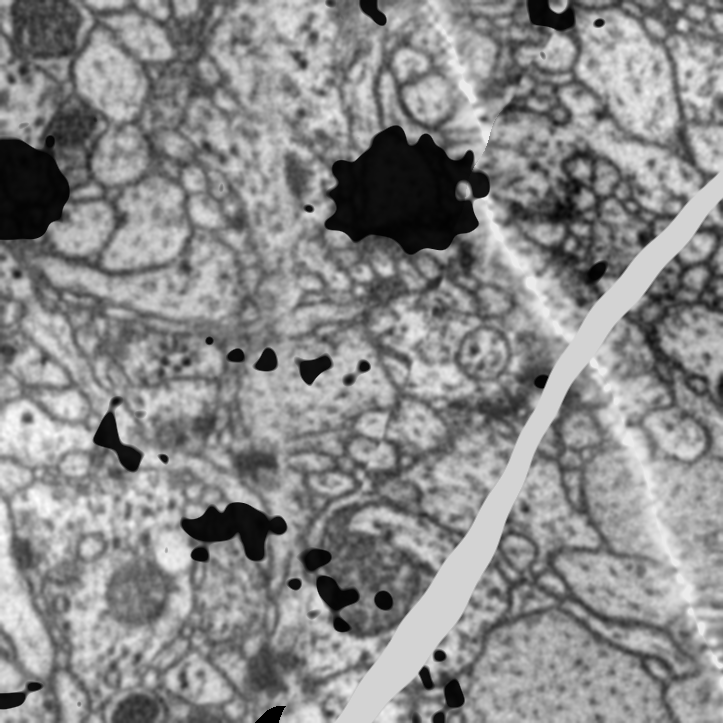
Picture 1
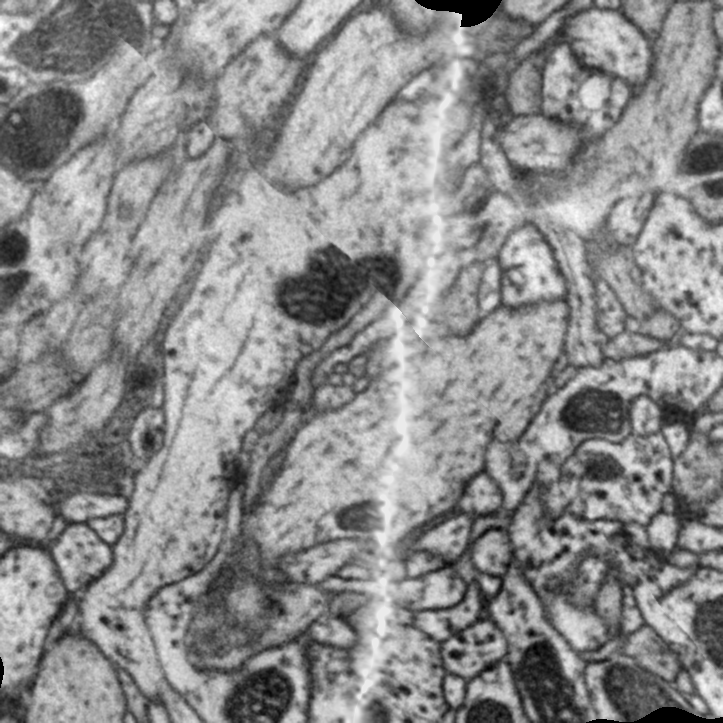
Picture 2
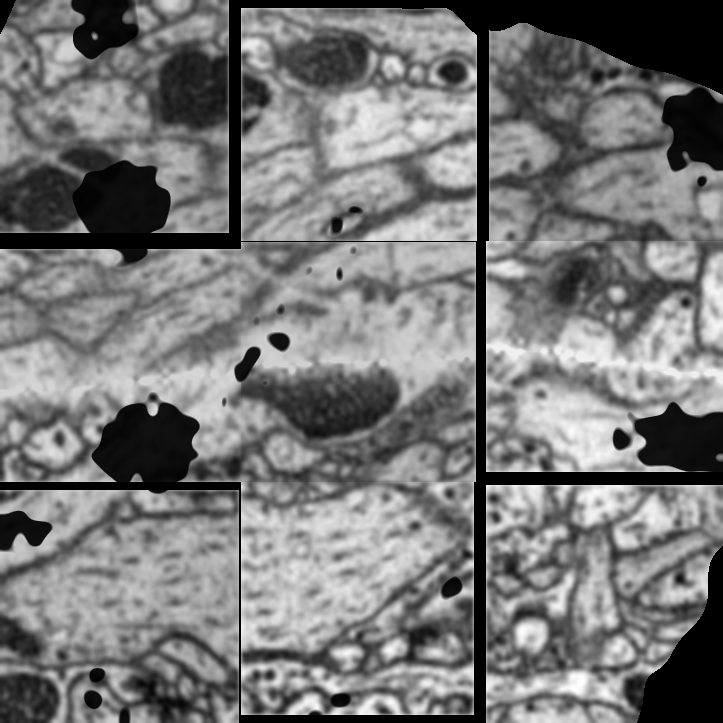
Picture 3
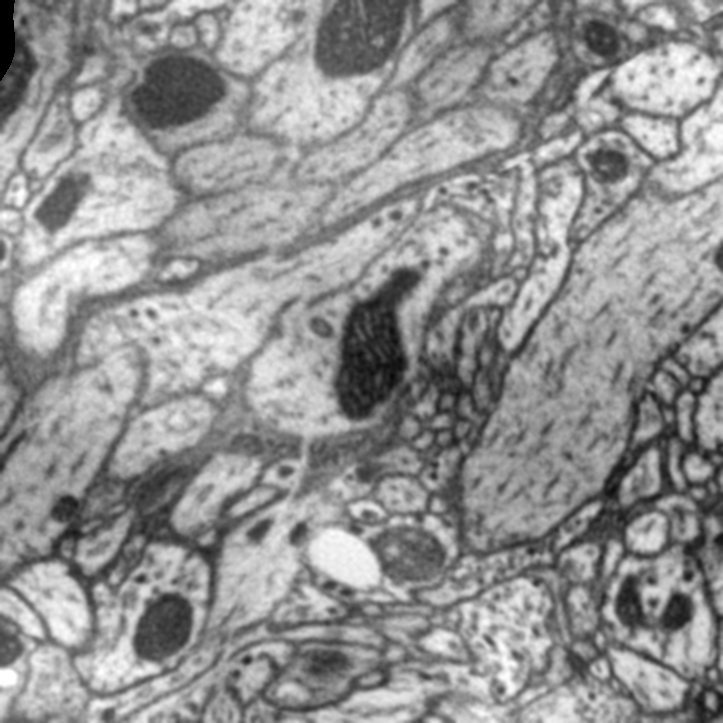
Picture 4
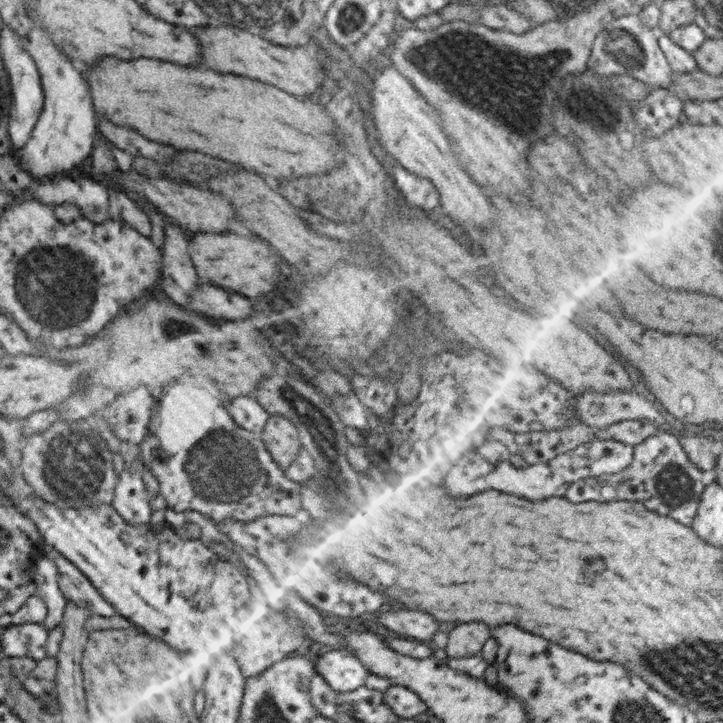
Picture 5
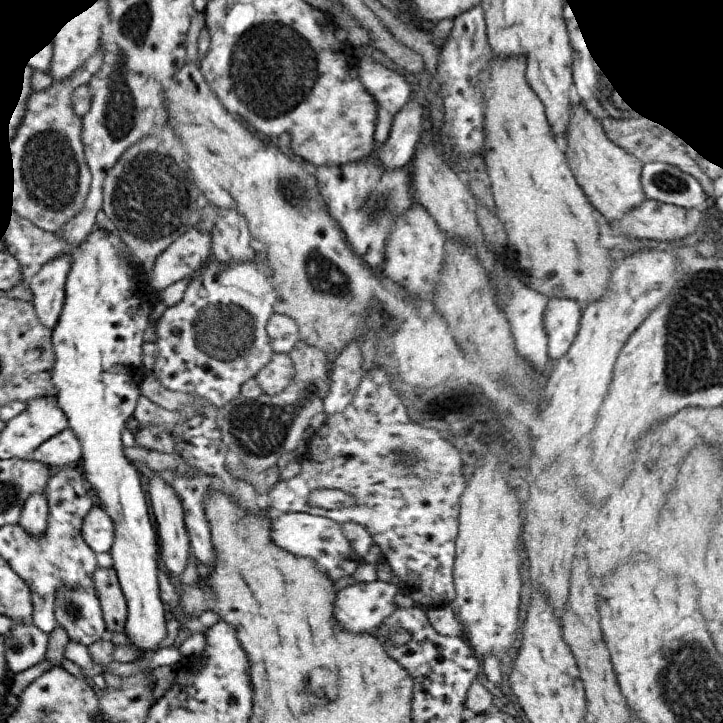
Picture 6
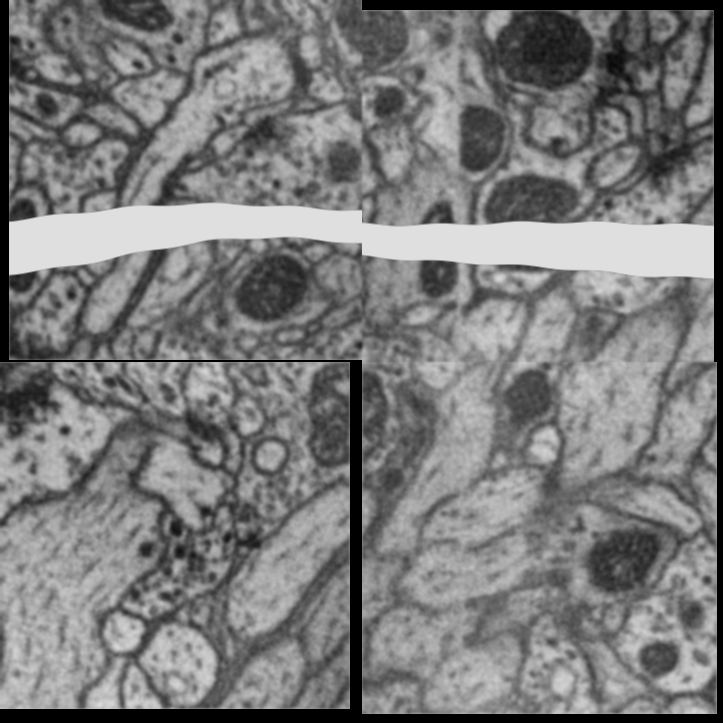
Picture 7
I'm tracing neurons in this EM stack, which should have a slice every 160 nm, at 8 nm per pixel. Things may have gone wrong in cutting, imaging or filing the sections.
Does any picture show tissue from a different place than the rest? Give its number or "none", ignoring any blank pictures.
1

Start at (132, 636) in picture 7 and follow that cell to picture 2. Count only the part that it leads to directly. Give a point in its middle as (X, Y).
(79, 557)

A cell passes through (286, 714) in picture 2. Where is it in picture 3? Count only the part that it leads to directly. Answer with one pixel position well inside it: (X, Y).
(15, 712)

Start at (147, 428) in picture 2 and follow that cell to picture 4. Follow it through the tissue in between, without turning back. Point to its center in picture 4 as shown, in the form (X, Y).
(523, 225)

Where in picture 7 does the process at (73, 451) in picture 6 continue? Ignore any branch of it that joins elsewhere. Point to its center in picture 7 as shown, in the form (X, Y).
(110, 117)

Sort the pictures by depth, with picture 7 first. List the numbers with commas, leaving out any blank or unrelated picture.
7, 6, 5, 4, 3, 2

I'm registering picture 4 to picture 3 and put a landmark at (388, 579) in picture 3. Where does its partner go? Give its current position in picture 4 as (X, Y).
(501, 539)

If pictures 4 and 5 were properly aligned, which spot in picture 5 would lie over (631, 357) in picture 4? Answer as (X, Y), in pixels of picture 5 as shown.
(495, 591)

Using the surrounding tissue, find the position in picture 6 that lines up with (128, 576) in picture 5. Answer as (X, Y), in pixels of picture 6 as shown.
(94, 306)

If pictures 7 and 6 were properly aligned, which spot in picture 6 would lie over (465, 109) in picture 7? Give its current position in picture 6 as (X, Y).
(268, 182)

